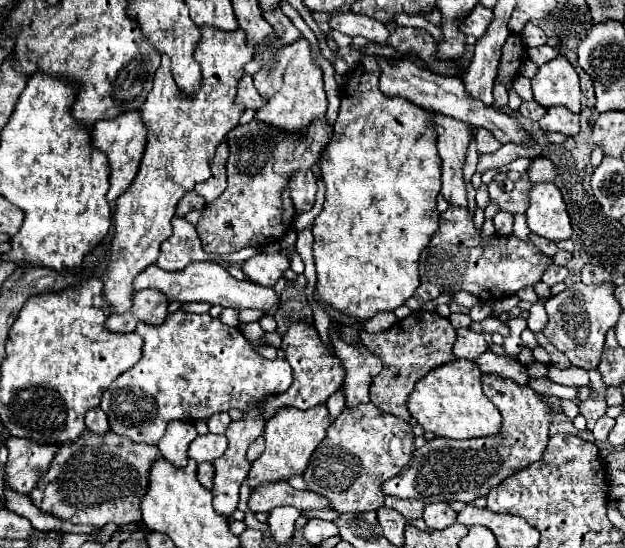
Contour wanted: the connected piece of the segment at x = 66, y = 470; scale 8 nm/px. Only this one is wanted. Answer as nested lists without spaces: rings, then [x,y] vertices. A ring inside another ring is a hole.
[[[83,433],[83,437],[79,437],[77,441],[67,441],[67,445],[61,445],[57,455],[53,457],[47,473],[39,479],[39,487],[35,487],[29,493],[29,499],[33,501],[33,505],[53,517],[65,519],[73,525],[107,525],[107,523],[115,523],[119,527],[127,525],[127,523],[137,523],[141,519],[141,509],[139,509],[139,501],[145,495],[147,489],[147,473],[149,467],[153,465],[155,459],[161,457],[161,451],[157,447],[151,445],[143,445],[143,443],[135,443],[127,437],[119,437],[117,433],[105,433],[101,439],[95,433]]]

